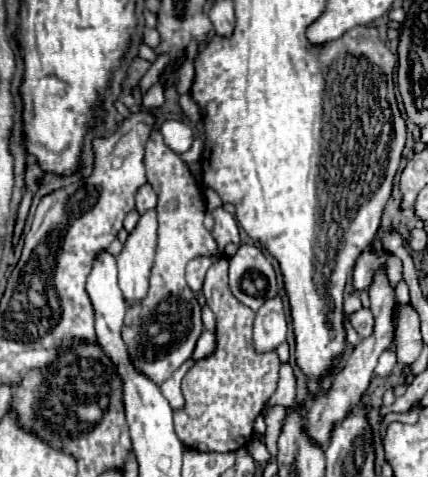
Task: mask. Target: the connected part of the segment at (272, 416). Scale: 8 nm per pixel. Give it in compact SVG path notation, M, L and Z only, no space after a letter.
M269 406L263 414L265 424L267 424L267 432L265 432L265 446L269 450L271 456L277 456L277 438L279 438L279 430L283 426L283 418L285 418L285 408L283 406Z

